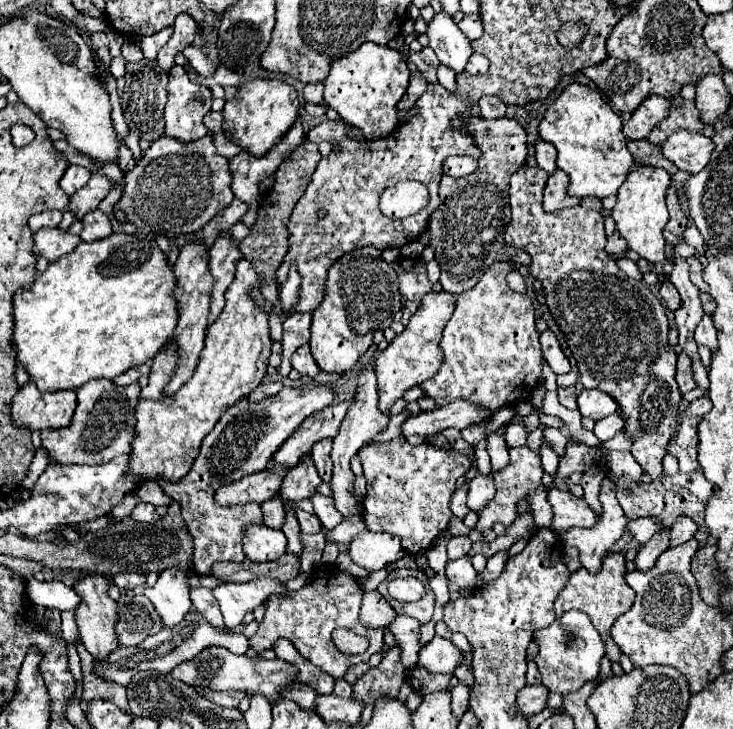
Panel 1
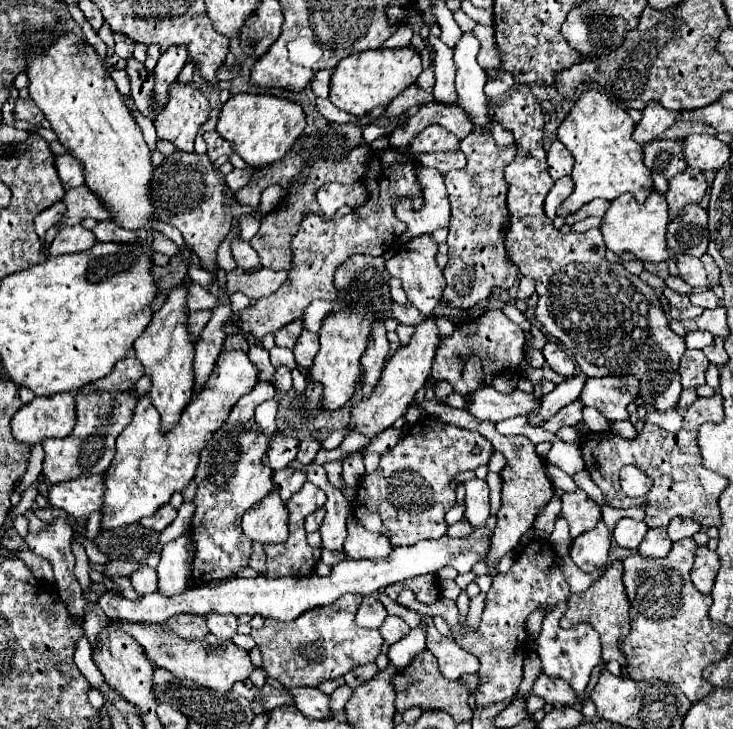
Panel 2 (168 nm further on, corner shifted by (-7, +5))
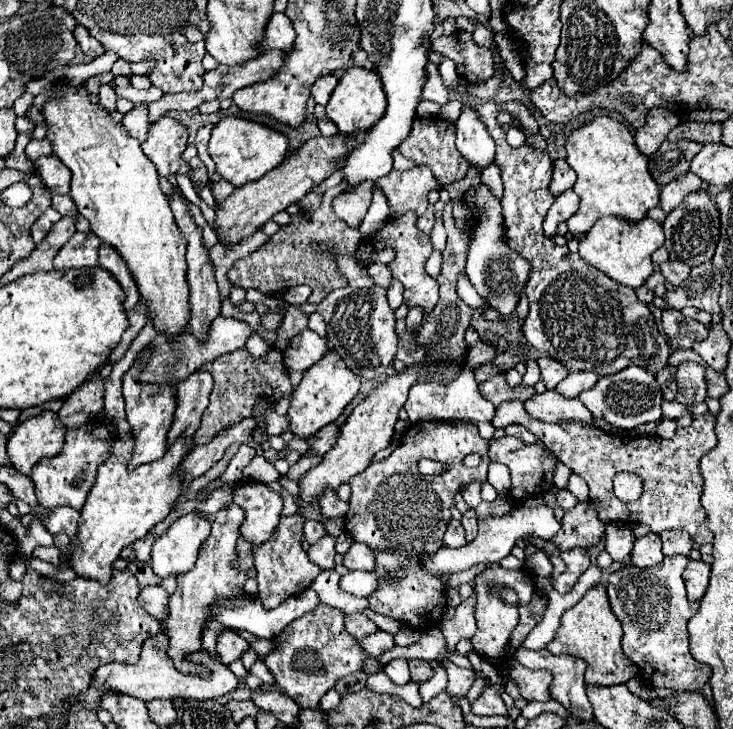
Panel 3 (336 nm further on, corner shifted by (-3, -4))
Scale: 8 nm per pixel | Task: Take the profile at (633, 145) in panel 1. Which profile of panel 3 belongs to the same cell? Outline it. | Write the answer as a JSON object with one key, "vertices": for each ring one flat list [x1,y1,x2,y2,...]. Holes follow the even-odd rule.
{"vertices":[[681,140,681,142,663,142,655,154,649,156,649,172,659,186,669,184,675,176,681,176,689,170,693,156,701,150,701,144]]}

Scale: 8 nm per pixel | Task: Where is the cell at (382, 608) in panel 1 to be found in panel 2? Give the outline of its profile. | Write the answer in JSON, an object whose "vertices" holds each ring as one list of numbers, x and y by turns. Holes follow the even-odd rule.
{"vertices":[[365,597,357,609,355,621,357,621,357,625,361,625,365,629,379,629,381,623,385,621,385,617,387,617,387,611,381,605,381,601,377,601,375,597]]}

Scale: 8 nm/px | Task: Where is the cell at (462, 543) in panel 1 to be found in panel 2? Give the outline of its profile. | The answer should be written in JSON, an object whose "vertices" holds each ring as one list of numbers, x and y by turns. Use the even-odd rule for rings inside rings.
{"vertices":[[461,519,461,521,457,521,455,525,449,525,447,535,449,535,449,537,465,537,465,535,469,535,469,531,473,531,471,523,469,523,467,519]]}

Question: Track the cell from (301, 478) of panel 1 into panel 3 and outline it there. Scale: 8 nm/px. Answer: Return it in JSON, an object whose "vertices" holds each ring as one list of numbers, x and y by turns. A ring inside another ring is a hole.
{"vertices":[[301,514,283,516,273,540,255,546,255,568,257,568,257,584,259,584,259,600,265,608,277,608,283,600,289,596,303,592,311,586,311,582,317,578,321,568,313,564,307,556,307,552,301,548,303,540,303,524,305,518]]}

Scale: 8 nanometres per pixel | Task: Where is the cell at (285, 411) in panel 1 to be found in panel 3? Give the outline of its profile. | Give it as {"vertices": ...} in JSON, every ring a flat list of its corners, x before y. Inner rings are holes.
{"vertices":[[229,504,227,508,213,514,211,534,199,548,199,558,195,562,195,568,187,574,177,576,177,590,169,598,169,618,167,618,167,634,169,634,169,656,175,662,175,668,181,672,191,672,197,676,209,676,209,670,203,666,195,666,185,660,189,652,201,650,201,630,209,616,209,606,213,600,219,598,237,598,243,594,243,584,247,580,247,574,241,572,235,564,239,560,237,552,237,540,241,538,239,526,245,518,243,508,237,504]]}

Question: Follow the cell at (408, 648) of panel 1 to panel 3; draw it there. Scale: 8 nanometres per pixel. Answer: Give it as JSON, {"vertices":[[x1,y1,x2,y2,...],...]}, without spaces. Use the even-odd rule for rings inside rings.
{"vertices":[[379,630,379,632,371,634,371,636,365,636,361,640,361,646,367,650,369,656,381,656,383,652,387,652,387,650,391,650,395,646,395,640,393,640,393,634]]}

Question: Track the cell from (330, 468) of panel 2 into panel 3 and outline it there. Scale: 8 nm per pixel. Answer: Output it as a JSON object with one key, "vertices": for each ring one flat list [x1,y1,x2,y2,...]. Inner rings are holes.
{"vertices":[[327,488,323,494,321,494,321,512,331,518,343,518,345,512,347,512,347,502,343,502,337,492,333,488]]}

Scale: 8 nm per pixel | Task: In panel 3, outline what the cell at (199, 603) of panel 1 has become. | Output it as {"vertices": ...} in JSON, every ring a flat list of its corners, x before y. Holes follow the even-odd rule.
{"vertices":[[223,630,217,638,217,656,221,658,221,662,231,664,233,660,241,658,243,650,247,650,249,644,235,632,235,630]]}

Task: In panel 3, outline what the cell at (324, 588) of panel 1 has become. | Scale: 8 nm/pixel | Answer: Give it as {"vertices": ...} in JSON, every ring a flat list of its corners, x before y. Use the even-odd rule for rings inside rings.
{"vertices":[[321,604,317,610,289,624,289,628,281,632,277,648,263,658,275,678,275,686,301,704,301,708,317,708,319,698,331,690,337,680,363,670,367,656,361,652,359,642,345,632,345,616,343,610]]}

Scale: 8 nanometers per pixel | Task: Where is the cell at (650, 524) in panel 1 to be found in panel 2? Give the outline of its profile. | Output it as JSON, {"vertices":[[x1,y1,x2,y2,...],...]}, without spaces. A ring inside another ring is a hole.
{"vertices":[[619,519,613,531,613,539,619,547,623,549,635,549,637,545,641,545,643,537,647,533,647,525,643,521,635,521,635,519]]}

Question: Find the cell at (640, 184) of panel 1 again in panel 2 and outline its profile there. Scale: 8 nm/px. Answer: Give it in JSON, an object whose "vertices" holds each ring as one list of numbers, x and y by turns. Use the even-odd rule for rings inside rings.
{"vertices":[[653,191,645,203,637,203,633,199,633,195,621,195,619,199,615,199,609,205,599,229,603,233,605,247,609,251,613,251,615,255,623,255,625,251,629,251,639,261,659,263,659,261,667,261,669,259,667,241,665,241,667,221,669,221,669,217,667,217,665,197,659,195,657,191]]}

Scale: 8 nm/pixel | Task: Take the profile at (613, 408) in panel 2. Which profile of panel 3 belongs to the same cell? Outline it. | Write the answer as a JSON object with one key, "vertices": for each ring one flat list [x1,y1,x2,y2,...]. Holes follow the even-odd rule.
{"vertices":[[629,366,613,376,599,378,591,390,579,394,579,400,587,406,587,410,595,418,603,418,605,422,609,422,611,426,617,426,621,430,631,430,639,424,655,422,661,418,663,392,653,374,645,372,639,366]]}

